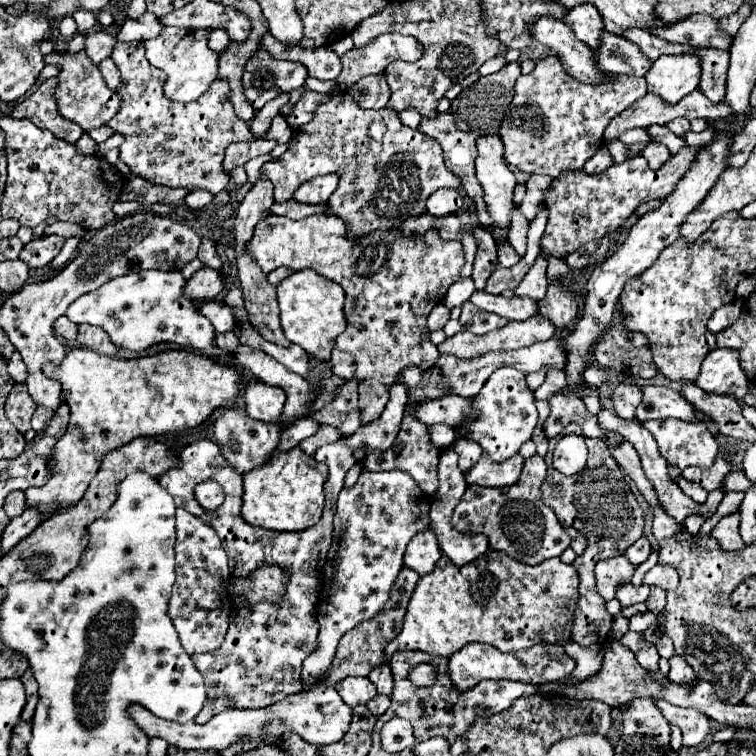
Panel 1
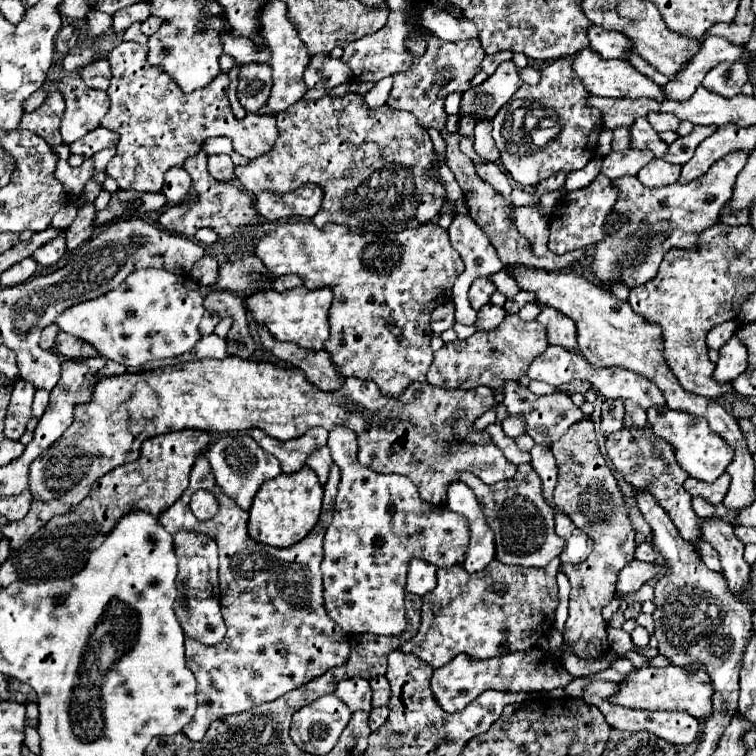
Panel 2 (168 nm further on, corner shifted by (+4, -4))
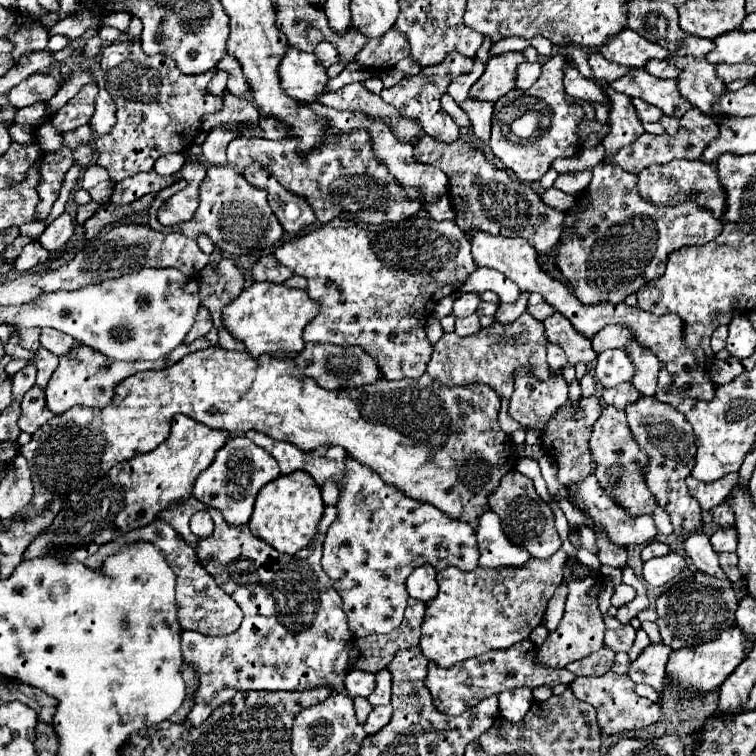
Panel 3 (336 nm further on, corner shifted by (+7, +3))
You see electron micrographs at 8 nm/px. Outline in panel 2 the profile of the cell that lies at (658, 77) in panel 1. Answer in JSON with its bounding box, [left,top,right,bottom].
[661,37,743,101]

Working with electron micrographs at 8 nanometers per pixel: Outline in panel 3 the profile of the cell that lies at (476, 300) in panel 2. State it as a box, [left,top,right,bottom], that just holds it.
[452,292,480,318]

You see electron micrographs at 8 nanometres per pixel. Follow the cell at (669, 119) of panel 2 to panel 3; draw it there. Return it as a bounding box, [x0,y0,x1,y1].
[632,98,662,122]

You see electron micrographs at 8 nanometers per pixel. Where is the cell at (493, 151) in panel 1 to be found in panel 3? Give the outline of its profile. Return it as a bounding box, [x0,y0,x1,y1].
[460,98,494,144]

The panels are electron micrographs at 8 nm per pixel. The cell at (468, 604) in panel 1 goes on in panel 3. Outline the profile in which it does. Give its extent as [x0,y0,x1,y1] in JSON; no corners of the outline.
[420,550,566,668]

